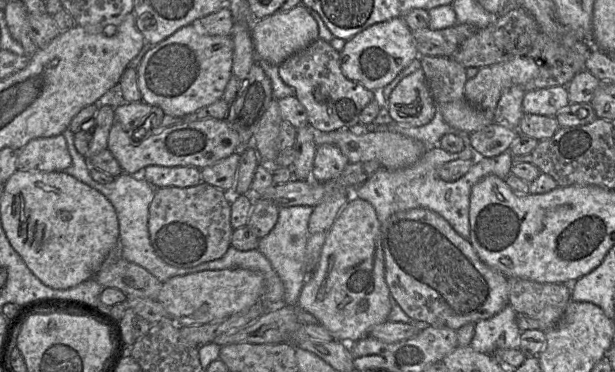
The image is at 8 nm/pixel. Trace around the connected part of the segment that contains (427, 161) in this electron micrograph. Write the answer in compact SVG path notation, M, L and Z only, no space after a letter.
M439 146L428 147L422 158L412 166L396 171L380 168L363 184L354 188L352 196L368 201L374 207L381 223L399 211L427 208L447 220L460 236L469 239L469 209L472 187L488 175L496 175L505 180L511 174L513 156L510 151L505 151L496 157L478 157L470 170L456 181L446 182L438 177L436 171L439 166L462 159L461 157L462 151L450 153Z

